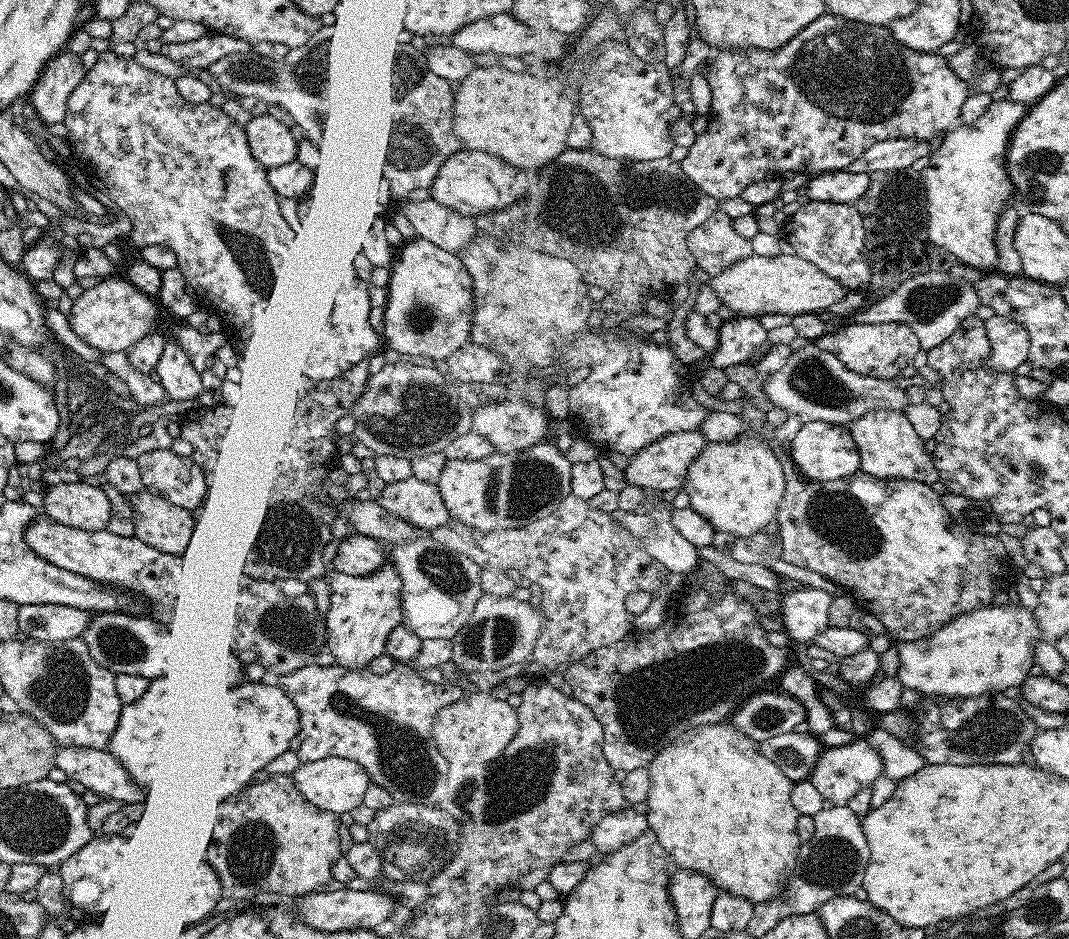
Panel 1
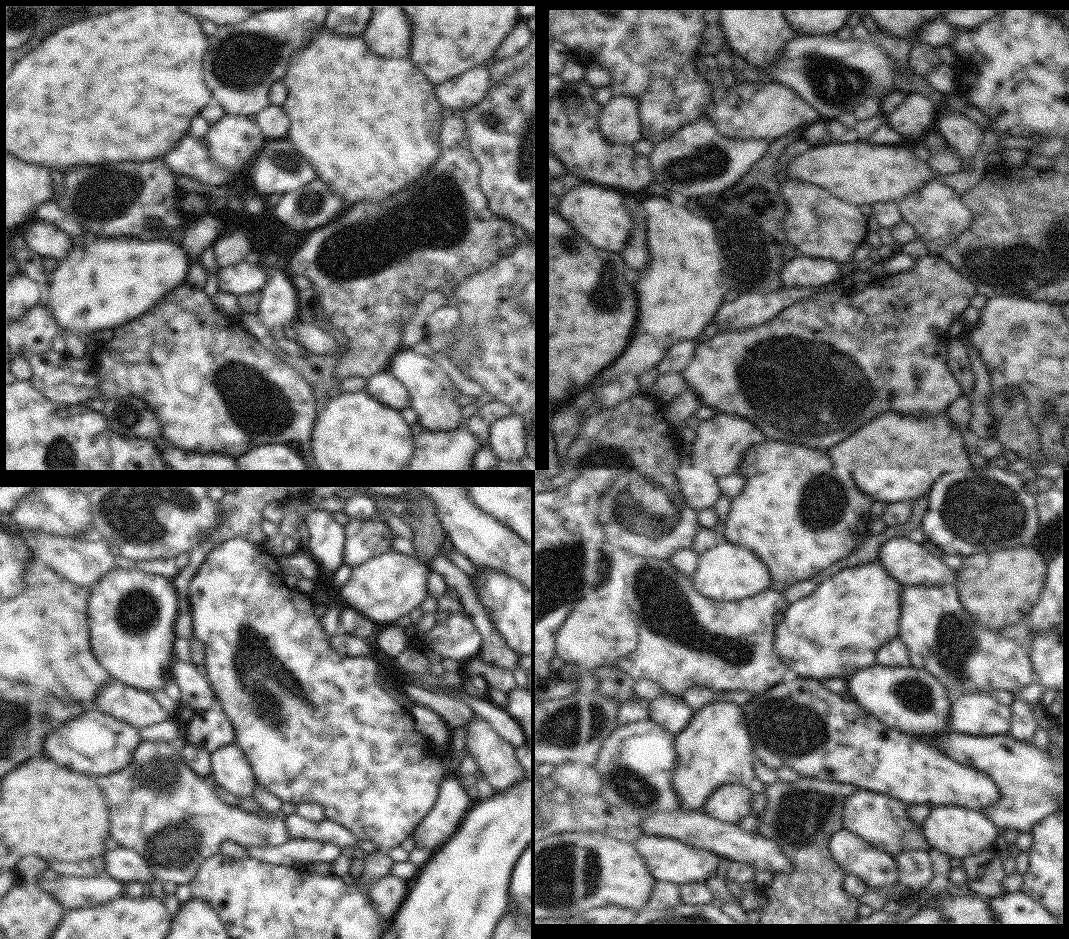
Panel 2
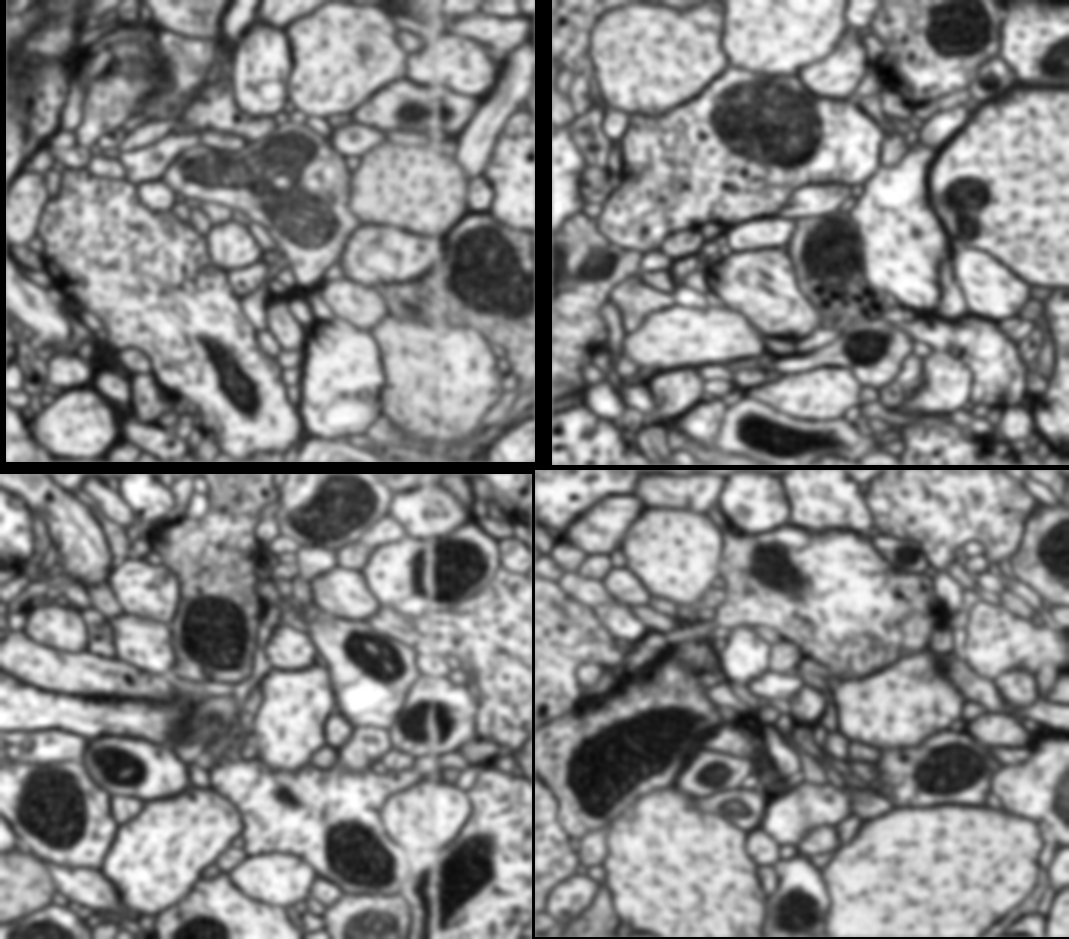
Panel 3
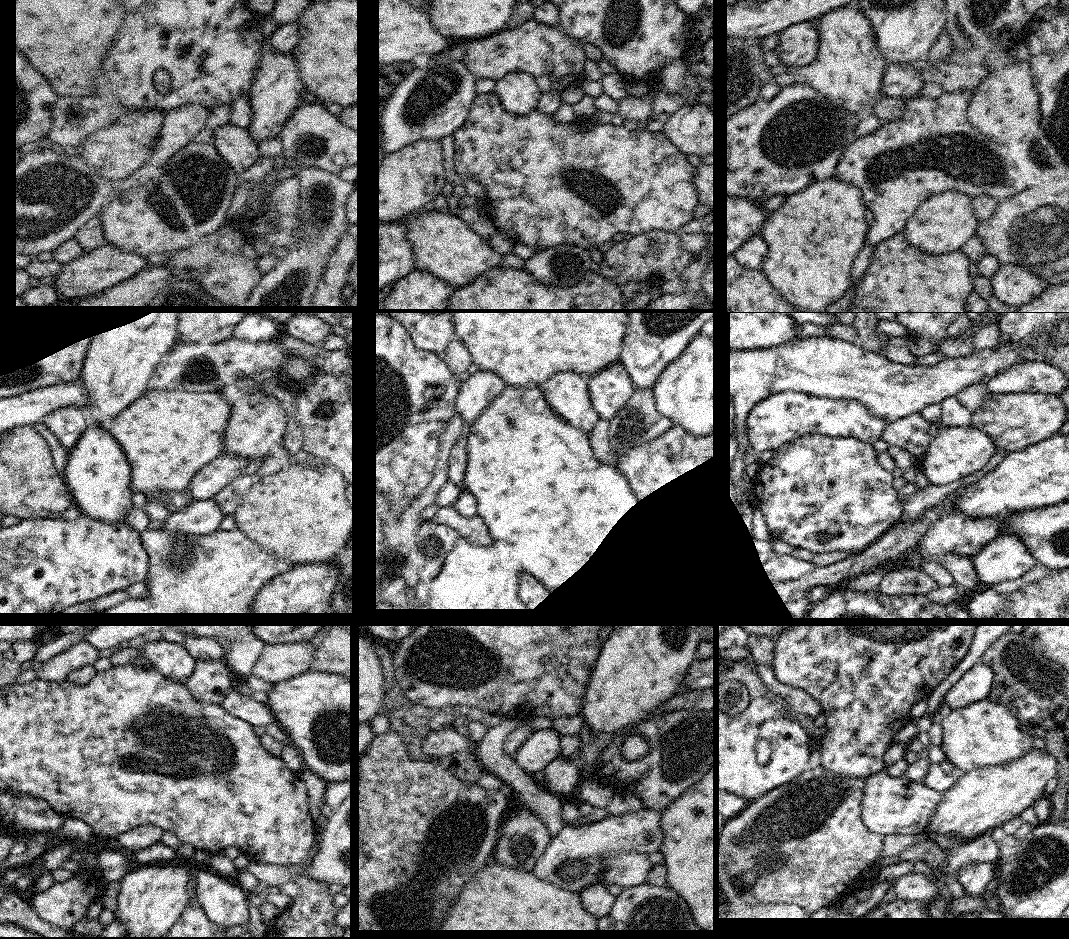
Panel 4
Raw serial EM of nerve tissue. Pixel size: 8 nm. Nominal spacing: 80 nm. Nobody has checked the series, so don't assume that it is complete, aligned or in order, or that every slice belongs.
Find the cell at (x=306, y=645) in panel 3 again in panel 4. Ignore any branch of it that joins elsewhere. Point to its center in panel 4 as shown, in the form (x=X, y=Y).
(x=797, y=46)

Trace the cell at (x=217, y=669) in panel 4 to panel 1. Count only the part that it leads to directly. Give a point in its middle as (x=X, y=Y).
(x=291, y=179)

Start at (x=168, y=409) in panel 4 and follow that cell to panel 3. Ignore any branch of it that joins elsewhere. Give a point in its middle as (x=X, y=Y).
(x=341, y=54)

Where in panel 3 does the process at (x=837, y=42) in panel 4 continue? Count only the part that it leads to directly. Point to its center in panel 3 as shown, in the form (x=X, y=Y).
(x=289, y=727)

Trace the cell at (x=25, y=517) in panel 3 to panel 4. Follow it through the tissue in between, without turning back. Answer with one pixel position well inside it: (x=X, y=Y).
(x=774, y=423)

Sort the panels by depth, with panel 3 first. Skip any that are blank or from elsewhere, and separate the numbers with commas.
3, 1, 2, 4

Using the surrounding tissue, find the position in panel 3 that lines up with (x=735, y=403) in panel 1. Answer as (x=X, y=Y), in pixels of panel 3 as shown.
(x=672, y=457)

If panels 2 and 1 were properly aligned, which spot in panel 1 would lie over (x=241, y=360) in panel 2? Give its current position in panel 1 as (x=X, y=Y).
(x=851, y=565)

